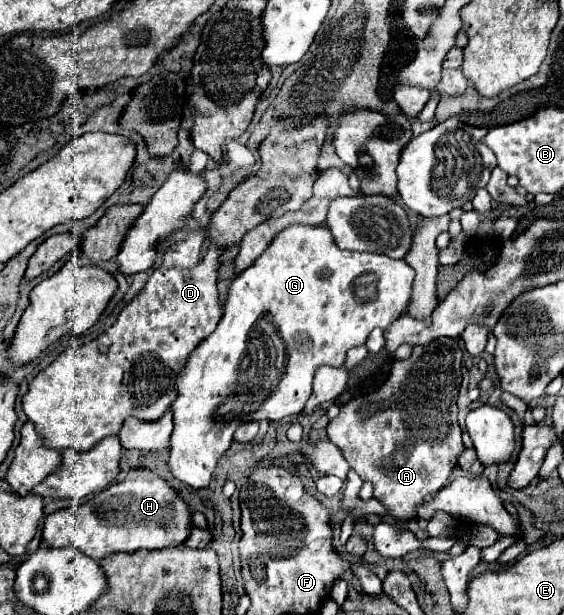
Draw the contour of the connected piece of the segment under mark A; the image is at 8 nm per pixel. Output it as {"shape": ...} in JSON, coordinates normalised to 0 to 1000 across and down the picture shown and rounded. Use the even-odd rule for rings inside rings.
{"shape":[[[778,548],[768,558],[732,564],[725,584],[697,590],[690,616],[665,639],[622,649],[580,691],[580,707],[587,720],[605,730],[619,759],[629,763],[644,782],[661,785],[661,808],[676,815],[690,828],[690,837],[707,847],[732,844],[736,824],[750,818],[757,805],[771,805],[771,798],[785,795],[796,785],[810,743],[824,730],[810,688],[817,580],[821,571],[810,548]]]}

